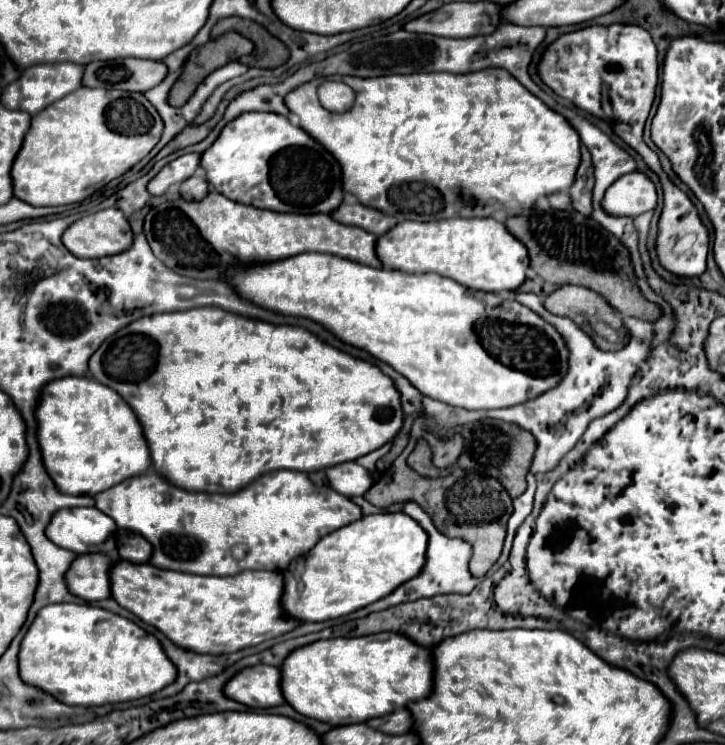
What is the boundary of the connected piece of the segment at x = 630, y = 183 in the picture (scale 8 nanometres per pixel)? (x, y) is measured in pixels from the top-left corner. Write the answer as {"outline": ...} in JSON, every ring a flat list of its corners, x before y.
{"outline":[[642,172,620,176,604,194,602,208,610,216,636,218,656,208,656,188]]}

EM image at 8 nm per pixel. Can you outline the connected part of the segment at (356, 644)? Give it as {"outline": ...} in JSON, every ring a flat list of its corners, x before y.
{"outline":[[380,632,360,638,328,638,292,650,280,666,284,700,302,716,340,726,386,716,432,692,432,654,406,636]]}

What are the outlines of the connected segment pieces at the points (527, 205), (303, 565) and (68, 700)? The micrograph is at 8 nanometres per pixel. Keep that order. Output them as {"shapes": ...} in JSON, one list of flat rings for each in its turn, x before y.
{"shapes":[[[480,70,480,72,470,72,470,74,448,74,448,72,434,72,434,74,390,74,390,76,380,76,380,78,352,78,352,76,340,76,344,84,348,84,356,92,356,102,354,106,344,112,344,114,334,114,328,112,320,106,316,88,322,82,322,78,316,78,312,82,300,84,298,88,290,90,284,98,286,108,298,116,298,126,308,132,316,142,320,142,340,164,342,168,342,190,350,192,358,198,360,204,368,208,378,208,380,212,386,212,388,216,396,216,398,222,402,220,418,220,418,222,434,222,434,220,444,220,444,218,486,218,492,216,500,210,504,210,508,216,526,212,534,206,536,198,548,196,558,190,568,190,574,182,576,168,580,164,580,138,576,136,576,130,564,120,558,112,550,110,540,98,532,96,522,84,518,84,516,78,512,78,506,70]],[[380,512,362,516,360,520,324,536,308,554,292,560,284,576,284,594,282,594,282,608,302,622,322,622,330,618,338,618,344,614,350,614,358,608,368,606,370,602,376,602,384,594,388,596,396,586,404,584,408,578,418,576,426,562,426,544,428,536,404,512]],[[88,604,44,606,22,640,18,670,20,678,26,684,34,684,36,688,42,688,56,700,70,706,102,706,136,700,162,690,176,678,176,668,172,668,172,662,168,660,168,656,164,656,160,642,152,634,144,632,140,626,118,614]]]}

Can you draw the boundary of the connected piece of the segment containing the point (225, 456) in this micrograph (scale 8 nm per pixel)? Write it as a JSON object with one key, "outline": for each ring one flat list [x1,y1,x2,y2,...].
{"outline":[[216,306,192,308,186,312,142,316,104,340,100,344,100,348,90,356,88,370,94,380,116,390,130,404,130,408,134,408,138,420,142,422,144,436,150,446,152,466,156,468,156,472,160,472,164,476,164,480,172,482,172,486,186,488,188,492,234,494,234,492,246,488,248,484,252,484,258,476,268,474,268,472,276,472,276,470,316,472,316,470,324,470,328,466,356,460,356,458,380,448,388,440,392,440,398,434,398,430,402,428,402,420,404,420,404,412,402,412,400,400,398,400,400,394,392,386,392,380,388,380,388,376,384,376,370,362,364,362,364,360,352,358,344,352,338,352,336,348,320,342,316,336,312,336,310,332,306,332,298,326,272,326,268,322,232,314,232,312,226,312]]}

